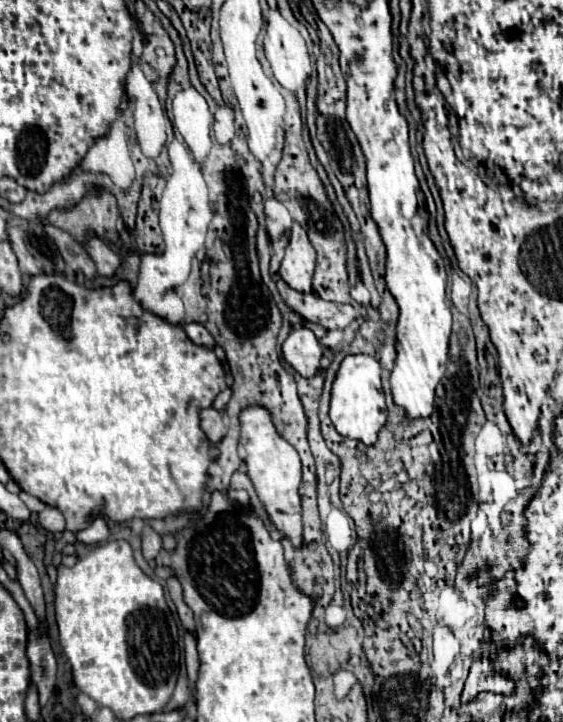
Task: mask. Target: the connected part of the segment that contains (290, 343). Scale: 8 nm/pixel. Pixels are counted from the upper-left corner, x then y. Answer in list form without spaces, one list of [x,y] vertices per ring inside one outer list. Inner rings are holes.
[[[299,327],[289,333],[283,347],[283,359],[301,375],[301,377],[313,377],[319,371],[321,361],[321,343],[313,335],[311,329]]]

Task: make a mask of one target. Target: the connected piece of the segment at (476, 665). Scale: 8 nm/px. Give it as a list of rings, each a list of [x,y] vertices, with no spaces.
[[[481,655],[473,661],[461,693],[461,703],[469,703],[477,699],[477,695],[483,691],[501,693],[501,695],[513,695],[515,691],[515,681],[511,677],[505,677],[505,673],[497,669],[493,657],[489,655]]]

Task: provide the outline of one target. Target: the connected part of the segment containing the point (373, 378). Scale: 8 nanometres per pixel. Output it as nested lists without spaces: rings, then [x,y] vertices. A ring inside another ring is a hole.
[[[347,355],[341,361],[341,367],[335,375],[331,389],[331,421],[335,429],[349,439],[363,441],[365,445],[373,445],[377,441],[379,429],[387,421],[385,395],[381,389],[381,367],[371,355]]]

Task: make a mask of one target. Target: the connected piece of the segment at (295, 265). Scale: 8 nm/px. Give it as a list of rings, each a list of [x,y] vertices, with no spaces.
[[[293,223],[289,245],[285,249],[285,257],[281,261],[279,273],[281,279],[295,291],[309,293],[311,279],[315,269],[315,249],[311,247],[305,229],[299,223]]]

